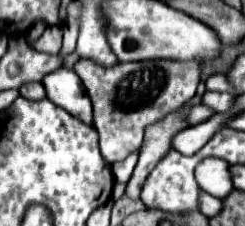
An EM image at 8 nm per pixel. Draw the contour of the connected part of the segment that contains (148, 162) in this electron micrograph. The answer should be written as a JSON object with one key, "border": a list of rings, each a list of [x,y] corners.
{"border":[[[196,95],[194,99],[190,99],[190,103],[186,107],[182,107],[180,111],[174,111],[170,115],[166,115],[166,119],[150,125],[146,129],[146,135],[144,135],[144,149],[140,153],[140,161],[134,169],[134,175],[130,177],[128,181],[128,187],[126,187],[126,195],[132,199],[132,201],[138,201],[140,199],[140,191],[142,191],[142,183],[144,179],[150,175],[150,171],[156,167],[158,159],[162,159],[162,155],[166,155],[166,151],[170,151],[170,139],[174,133],[186,129],[188,125],[182,123],[182,115],[200,103],[200,97]]]}

